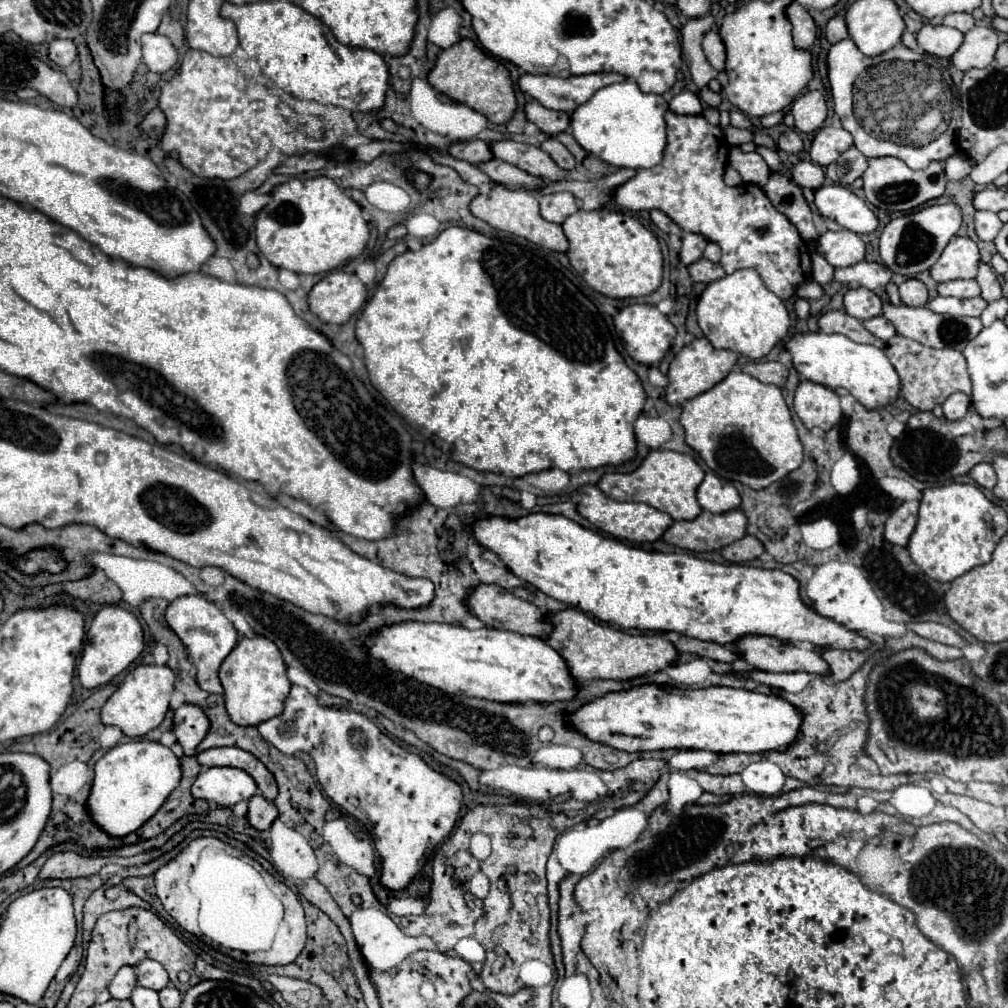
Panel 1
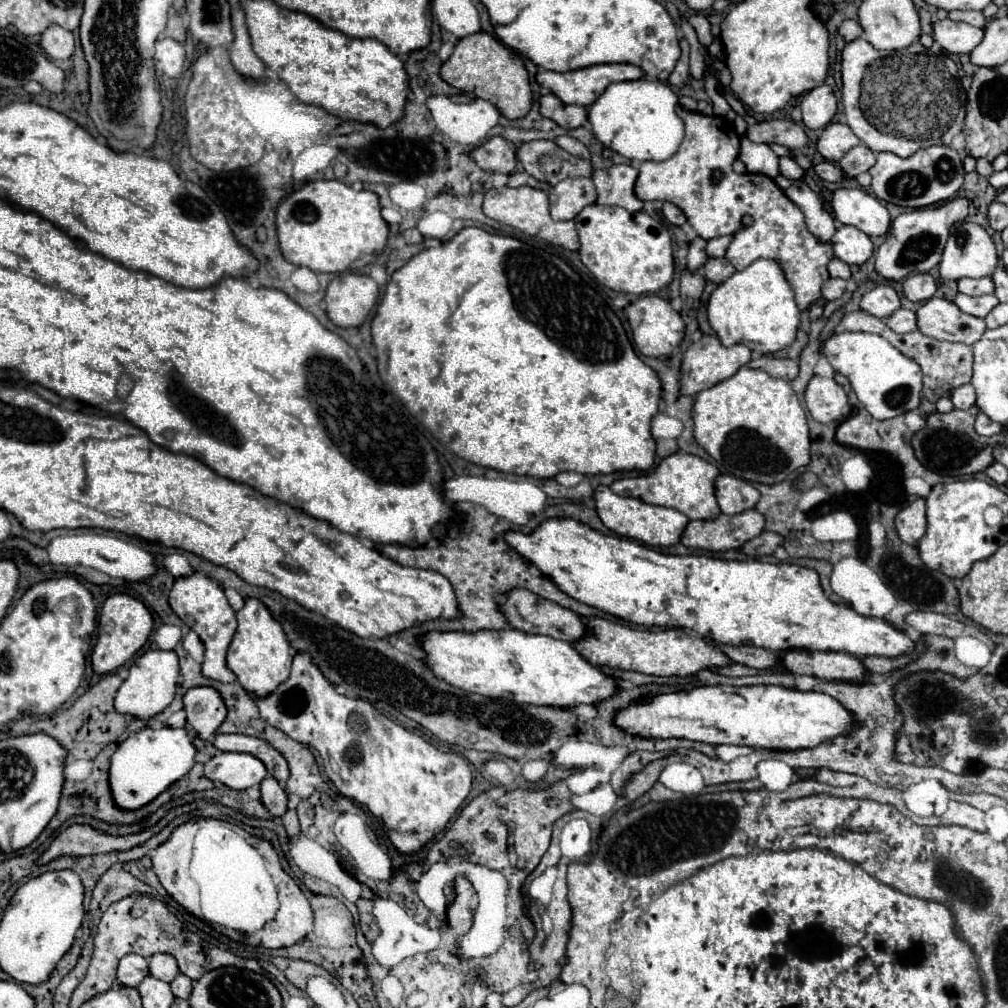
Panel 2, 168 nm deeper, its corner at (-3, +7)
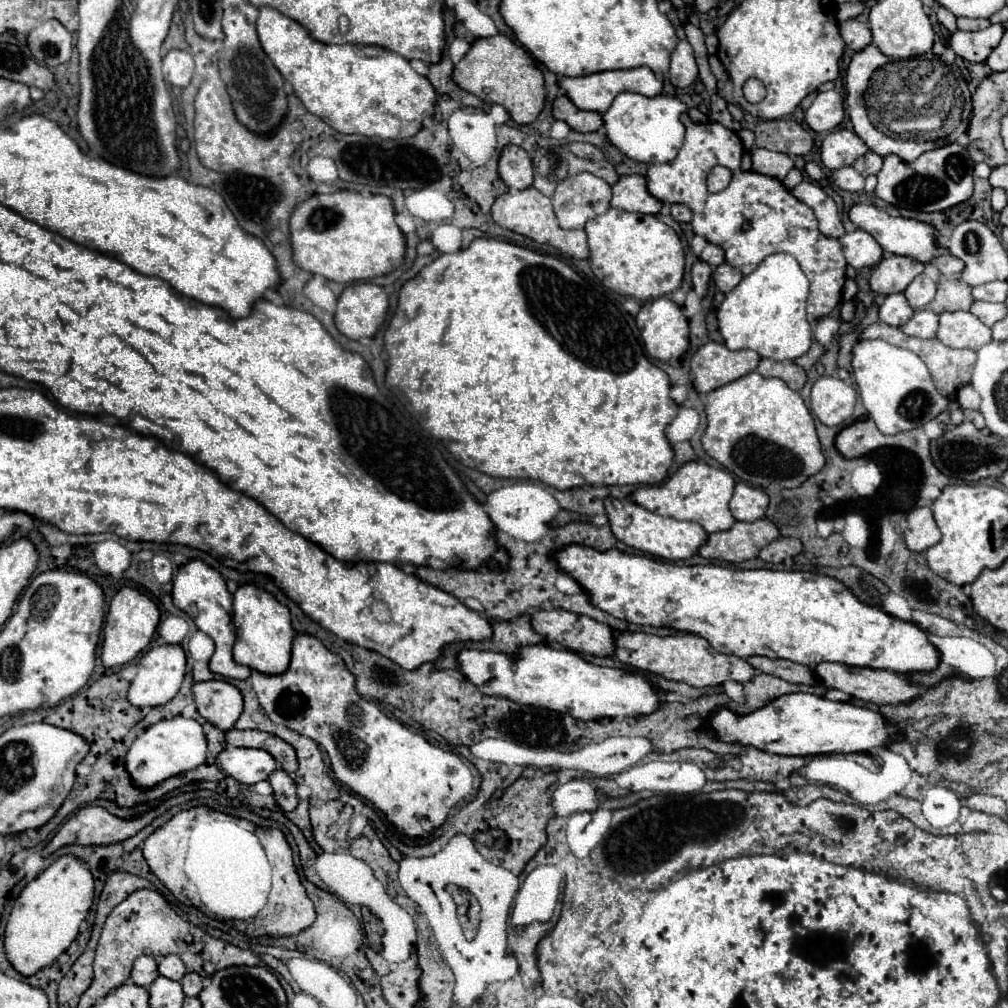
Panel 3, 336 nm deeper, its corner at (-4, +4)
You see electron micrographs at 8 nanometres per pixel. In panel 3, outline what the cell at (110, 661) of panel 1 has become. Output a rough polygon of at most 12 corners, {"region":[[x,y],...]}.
{"region":[[122,588],[108,606],[100,658],[134,660],[160,622],[156,604]]}

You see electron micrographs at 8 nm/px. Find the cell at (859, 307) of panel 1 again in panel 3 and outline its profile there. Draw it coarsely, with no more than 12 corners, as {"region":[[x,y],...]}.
{"region":[[902,292],[884,296],[880,320],[902,326],[914,310]]}

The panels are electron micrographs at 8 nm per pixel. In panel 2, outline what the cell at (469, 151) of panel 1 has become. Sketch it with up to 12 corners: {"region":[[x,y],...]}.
{"region":[[491,137],[473,149],[477,165],[489,173],[513,175],[515,147]]}

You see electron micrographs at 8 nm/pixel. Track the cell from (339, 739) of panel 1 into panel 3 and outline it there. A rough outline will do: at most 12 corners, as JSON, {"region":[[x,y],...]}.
{"region":[[294,638],[252,672],[262,710],[410,838],[472,790],[460,756],[362,700],[342,658]]}

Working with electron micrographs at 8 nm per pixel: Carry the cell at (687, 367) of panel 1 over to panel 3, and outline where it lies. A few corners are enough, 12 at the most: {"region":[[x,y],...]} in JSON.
{"region":[[706,342],[692,356],[694,388],[708,394],[756,370],[754,350]]}

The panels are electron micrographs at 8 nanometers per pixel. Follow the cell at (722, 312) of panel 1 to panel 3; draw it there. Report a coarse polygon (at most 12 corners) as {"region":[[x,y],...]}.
{"region":[[772,254],[726,294],[716,318],[730,350],[808,352],[808,278]]}

